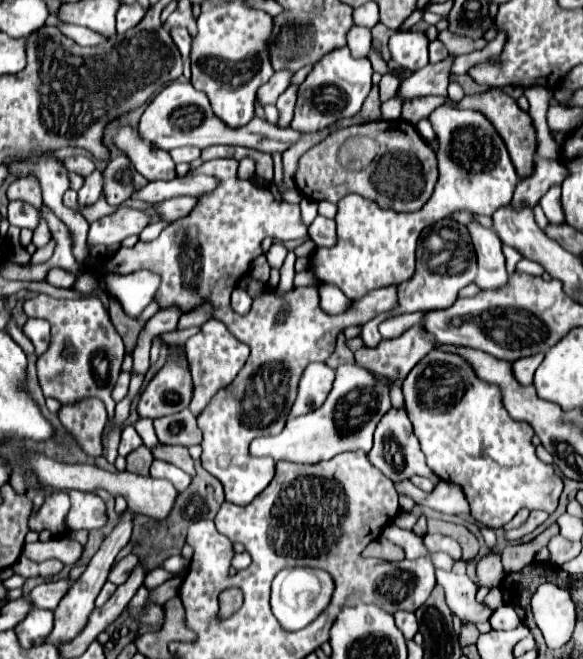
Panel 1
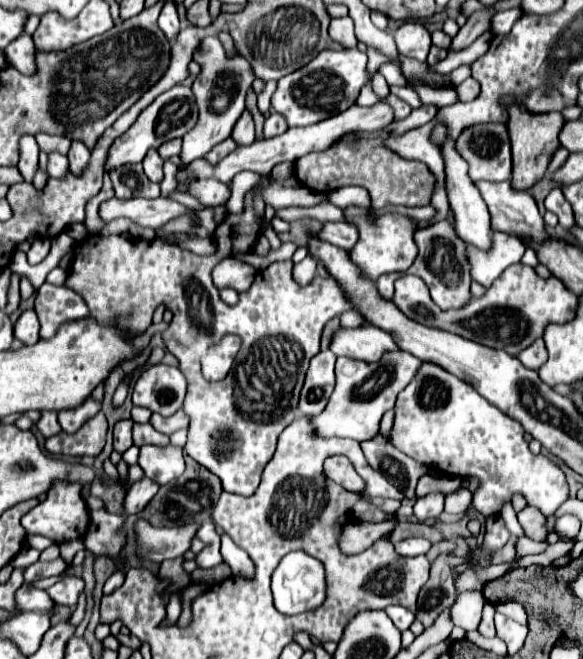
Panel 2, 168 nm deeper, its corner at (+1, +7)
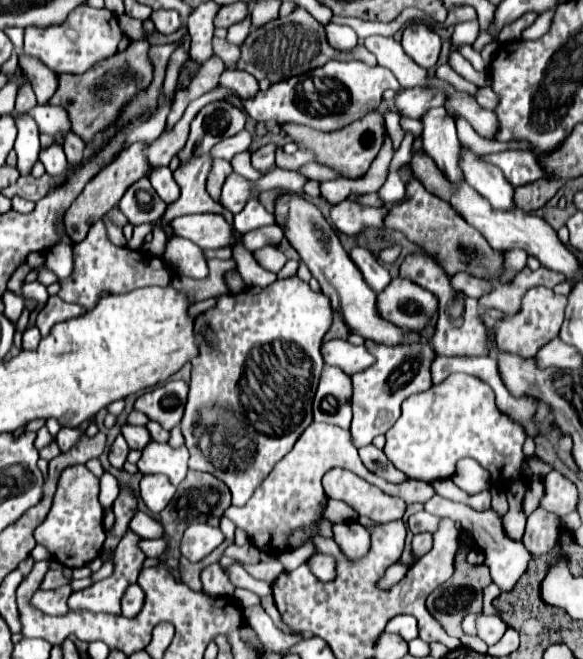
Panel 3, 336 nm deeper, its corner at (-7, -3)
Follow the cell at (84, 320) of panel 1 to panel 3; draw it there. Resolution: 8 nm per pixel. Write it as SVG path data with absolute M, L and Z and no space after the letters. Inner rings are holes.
M53 295L53 297L49 297L47 305L39 311L39 315L37 315L37 327L39 327L41 335L47 337L55 323L79 317L83 313L85 313L83 307L77 307L73 303L65 303L59 295Z

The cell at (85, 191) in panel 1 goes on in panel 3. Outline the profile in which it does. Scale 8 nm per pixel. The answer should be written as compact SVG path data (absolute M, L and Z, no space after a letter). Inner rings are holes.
M69 133L67 137L65 137L65 155L67 155L67 161L73 165L73 167L77 167L83 159L85 159L85 143L81 141L81 139L77 139L77 135L73 135L73 133Z

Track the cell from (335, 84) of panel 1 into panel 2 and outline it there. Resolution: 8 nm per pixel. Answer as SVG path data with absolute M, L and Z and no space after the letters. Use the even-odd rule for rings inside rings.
M343 49L343 51L321 51L313 61L303 65L301 69L285 75L277 81L277 89L271 97L271 109L281 113L289 127L305 127L325 117L333 117L333 113L349 109L363 85L367 85L371 75L367 73L367 55L359 49Z

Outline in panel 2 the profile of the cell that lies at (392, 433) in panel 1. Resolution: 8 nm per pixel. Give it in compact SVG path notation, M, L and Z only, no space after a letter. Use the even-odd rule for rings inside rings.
M430 493L423 498L418 498L413 509L415 509L417 521L421 521L421 523L427 519L435 519L443 511L443 495Z

